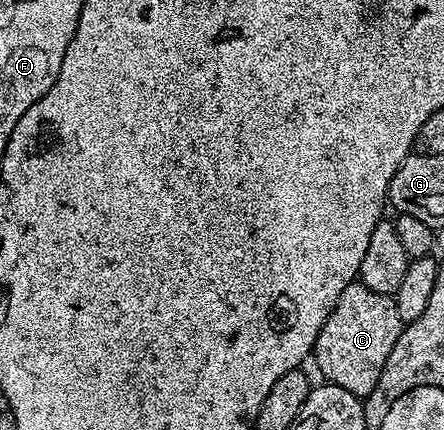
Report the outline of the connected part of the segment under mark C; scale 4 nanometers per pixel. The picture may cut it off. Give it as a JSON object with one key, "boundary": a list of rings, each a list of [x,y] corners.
{"boundary":[[[353,282],[337,297],[325,325],[321,325],[321,333],[317,333],[315,367],[326,382],[345,389],[348,395],[369,396],[404,326],[397,317],[392,296],[373,293],[363,283]]]}

